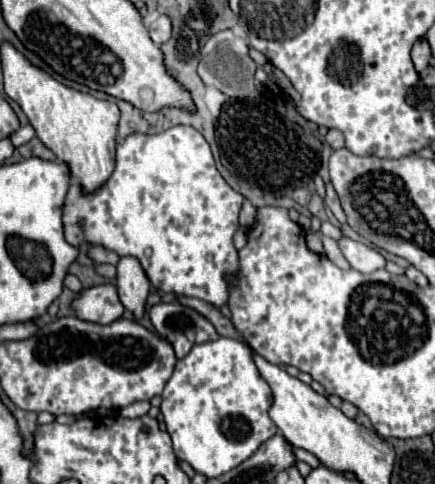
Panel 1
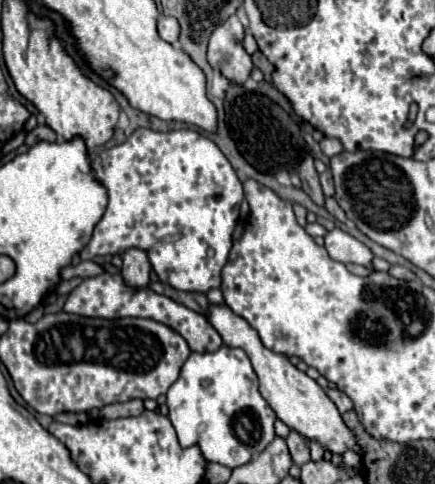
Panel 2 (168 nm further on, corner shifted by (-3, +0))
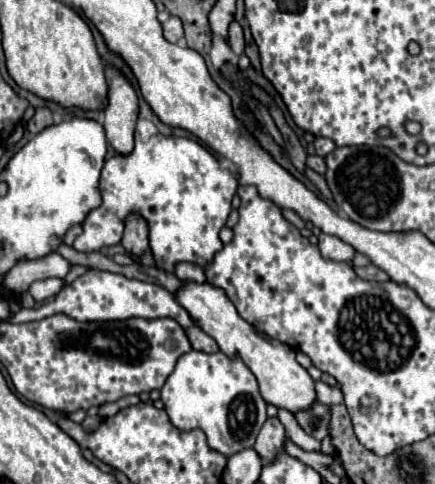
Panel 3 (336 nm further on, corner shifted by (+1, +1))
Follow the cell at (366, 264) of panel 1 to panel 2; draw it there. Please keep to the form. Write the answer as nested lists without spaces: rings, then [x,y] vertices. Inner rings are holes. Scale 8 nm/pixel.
[[[334,228],[324,236],[324,248],[328,250],[328,256],[332,260],[338,262],[354,262],[354,264],[362,264],[362,266],[370,266],[374,254],[354,236],[350,236],[348,232]]]

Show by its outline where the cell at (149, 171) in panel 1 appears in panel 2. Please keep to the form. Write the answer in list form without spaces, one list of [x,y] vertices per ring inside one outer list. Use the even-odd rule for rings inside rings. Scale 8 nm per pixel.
[[[138,128],[124,144],[94,156],[92,168],[108,190],[108,206],[102,220],[94,226],[92,240],[80,252],[82,260],[106,254],[120,256],[128,248],[142,248],[148,252],[158,278],[178,290],[208,292],[220,286],[220,270],[232,248],[232,232],[236,228],[244,190],[234,168],[210,138],[196,130],[154,132],[150,128]]]

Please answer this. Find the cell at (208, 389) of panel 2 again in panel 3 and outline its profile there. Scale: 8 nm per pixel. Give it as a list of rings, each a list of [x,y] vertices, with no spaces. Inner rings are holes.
[[[192,349],[184,353],[160,393],[174,427],[180,431],[202,429],[210,449],[226,457],[240,453],[240,449],[254,447],[254,441],[268,419],[266,401],[258,391],[254,373],[242,363],[240,357],[228,357],[222,351],[202,353]]]

